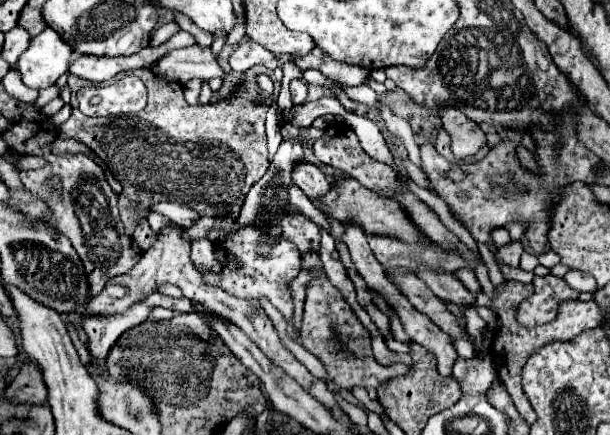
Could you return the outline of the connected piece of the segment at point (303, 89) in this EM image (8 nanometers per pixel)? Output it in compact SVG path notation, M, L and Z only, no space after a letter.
M301 79L291 81L291 101L293 105L301 105L307 97L307 85Z

